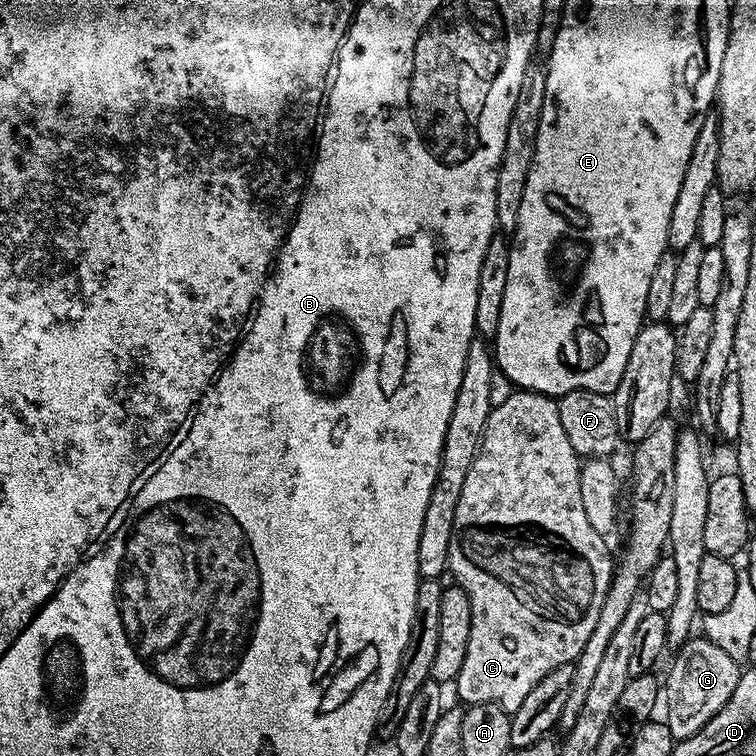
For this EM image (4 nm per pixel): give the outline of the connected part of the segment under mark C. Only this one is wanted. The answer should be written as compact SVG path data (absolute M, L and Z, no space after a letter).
M513 390L502 406L493 408L488 415L484 427L484 436L480 440L480 451L474 458L474 466L466 474L466 482L462 485L462 495L458 497L458 510L454 510L454 530L450 534L450 550L448 551L448 572L455 583L470 598L470 642L466 645L466 659L462 661L462 670L458 670L458 678L454 681L454 689L465 701L465 705L497 704L510 714L522 706L526 694L550 674L550 670L558 670L558 666L576 661L582 654L582 646L586 646L586 638L594 631L594 622L598 622L598 614L602 611L602 602L608 593L614 571L613 557L608 557L609 541L590 526L586 518L586 509L582 506L582 486L580 485L581 457L576 455L574 446L570 446L570 438L566 438L566 430L562 430L559 403L551 396L543 396L541 392Z

